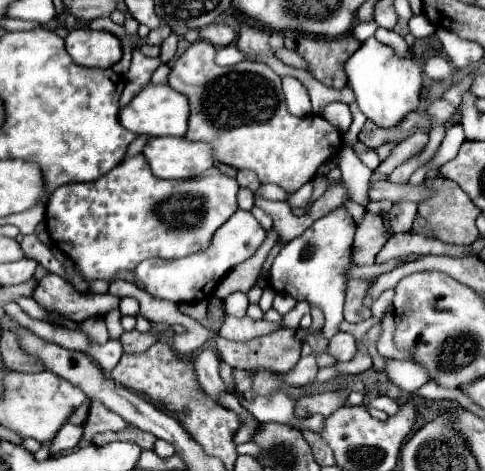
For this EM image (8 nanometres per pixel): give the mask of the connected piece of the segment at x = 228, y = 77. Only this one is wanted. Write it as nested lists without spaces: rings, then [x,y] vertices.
[[[194,42],[176,60],[168,76],[168,86],[184,94],[190,102],[186,138],[210,144],[214,160],[236,170],[252,170],[262,184],[274,182],[286,192],[296,192],[302,184],[314,178],[320,164],[338,152],[342,146],[342,136],[338,140],[340,132],[322,116],[310,114],[296,118],[288,114],[280,76],[276,74],[274,78],[274,72],[266,64],[244,60],[230,68],[222,68],[214,62],[214,52],[216,48],[210,42]]]

